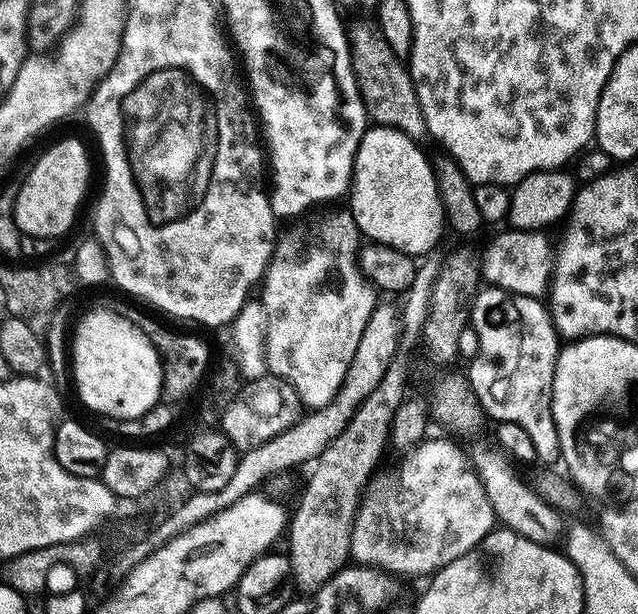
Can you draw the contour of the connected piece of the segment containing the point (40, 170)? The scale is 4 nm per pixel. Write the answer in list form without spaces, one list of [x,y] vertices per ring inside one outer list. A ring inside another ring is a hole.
[[[74,139],[56,142],[20,182],[16,197],[16,223],[21,235],[32,238],[60,238],[76,222],[80,201],[88,190],[88,154]]]

